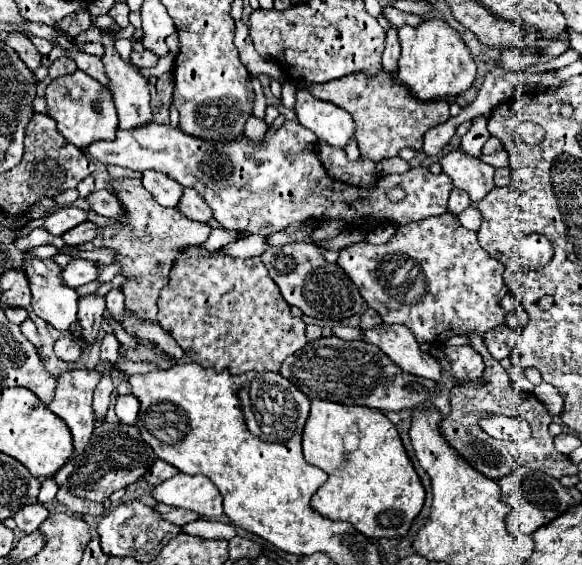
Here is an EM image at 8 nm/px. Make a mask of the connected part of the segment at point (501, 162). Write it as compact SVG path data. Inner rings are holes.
M503 148L503 150L499 150L499 152L495 152L495 154L491 154L491 156L481 156L481 160L483 160L485 164L493 166L493 168L509 166L509 154L507 154L507 150L505 150L505 148Z

